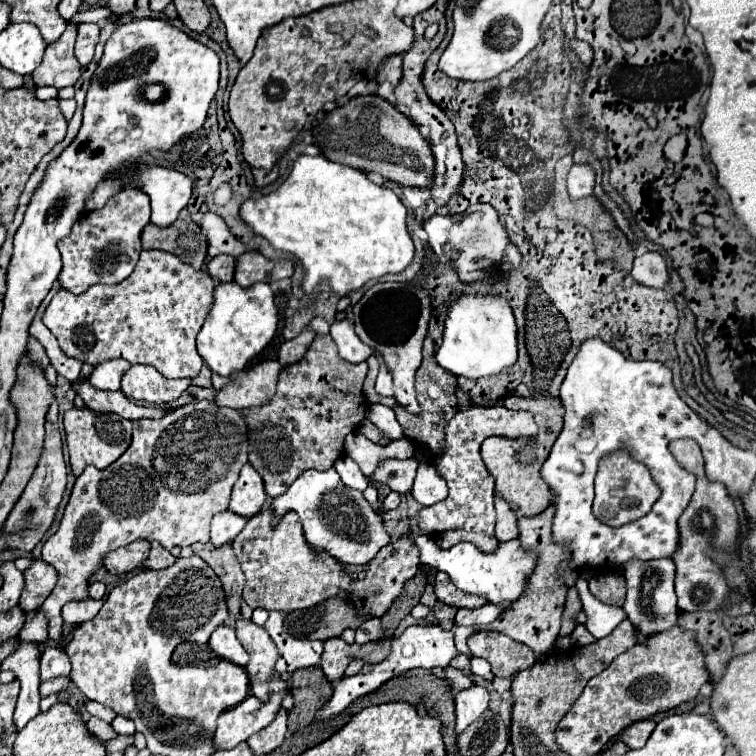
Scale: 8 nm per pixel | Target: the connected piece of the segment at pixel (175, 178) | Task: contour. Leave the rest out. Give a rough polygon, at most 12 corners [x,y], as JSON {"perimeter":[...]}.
{"perimeter":[[140,164],[122,188],[150,196],[152,222],[170,226],[192,196],[186,174]]}

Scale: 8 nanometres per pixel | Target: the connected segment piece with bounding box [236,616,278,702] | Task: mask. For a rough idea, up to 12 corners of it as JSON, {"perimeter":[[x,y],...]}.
{"perimeter":[[242,616],[236,636],[250,654],[250,690],[268,700],[278,648],[262,626]]}

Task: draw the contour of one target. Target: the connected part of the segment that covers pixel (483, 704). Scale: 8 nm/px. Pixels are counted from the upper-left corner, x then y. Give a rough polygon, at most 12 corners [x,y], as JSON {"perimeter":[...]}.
{"perimeter":[[474,684],[456,694],[456,734],[486,708],[490,694]]}

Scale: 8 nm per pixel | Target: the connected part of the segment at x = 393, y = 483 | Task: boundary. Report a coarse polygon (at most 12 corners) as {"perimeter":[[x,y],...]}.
{"perimeter":[[387,459],[370,482],[388,484],[402,496],[412,492],[418,460]]}

